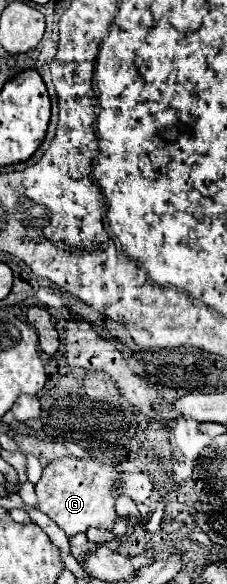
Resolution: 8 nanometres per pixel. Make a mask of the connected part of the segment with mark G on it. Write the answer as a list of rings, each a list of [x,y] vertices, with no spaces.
[[[90,447],[88,455],[82,459],[60,457],[50,461],[36,483],[36,507],[46,513],[68,537],[88,531],[90,527],[110,531],[118,519],[116,497],[118,491],[124,489],[122,471],[118,471],[120,463],[122,459],[112,449],[102,447]]]

